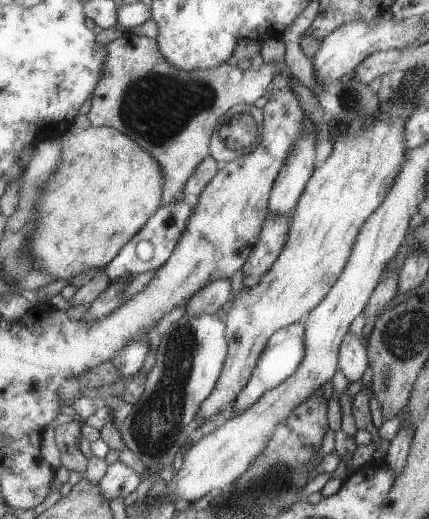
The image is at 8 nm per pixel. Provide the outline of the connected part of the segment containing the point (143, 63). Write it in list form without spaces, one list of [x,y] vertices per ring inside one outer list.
[[[125,32],[107,45],[109,59],[103,79],[86,114],[95,127],[112,127],[132,137],[151,153],[164,171],[163,205],[184,200],[188,179],[210,155],[213,128],[229,108],[240,103],[253,105],[267,94],[275,78],[276,64],[266,62],[254,70],[220,64],[208,70],[180,70],[168,64],[156,39]]]

